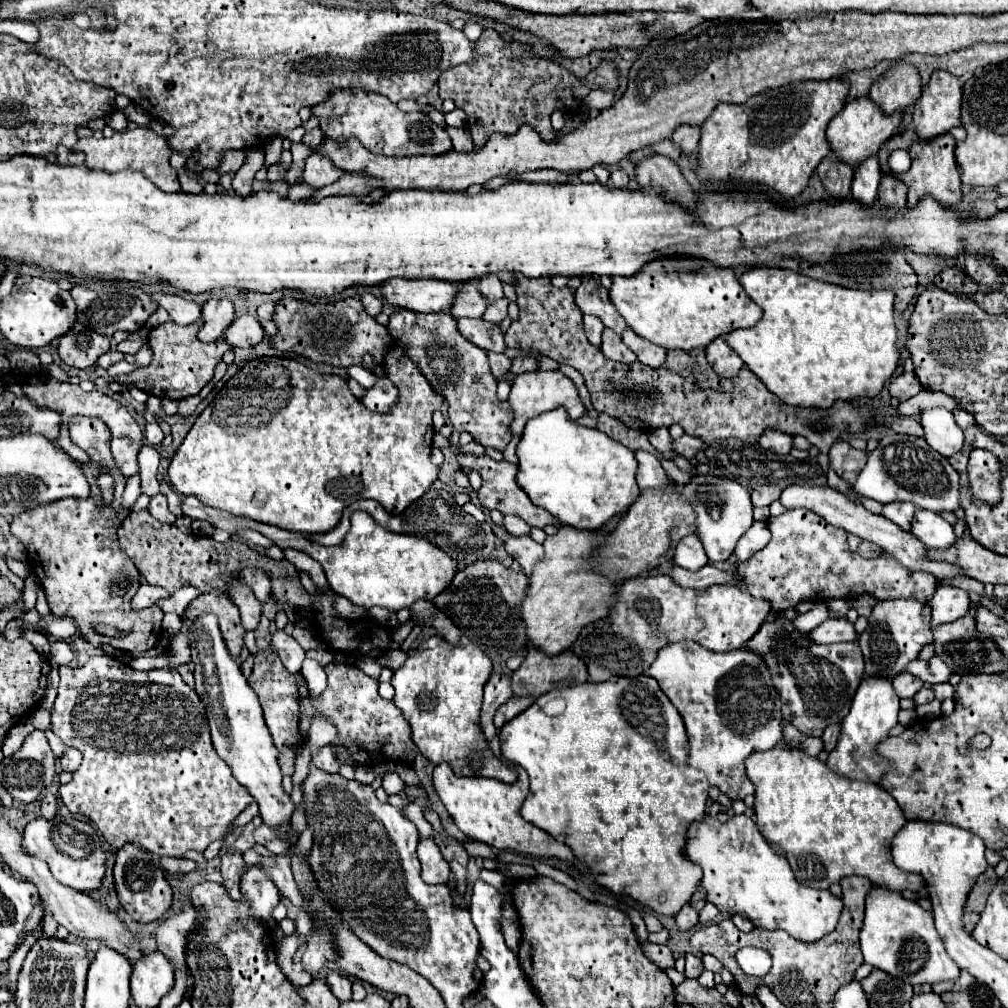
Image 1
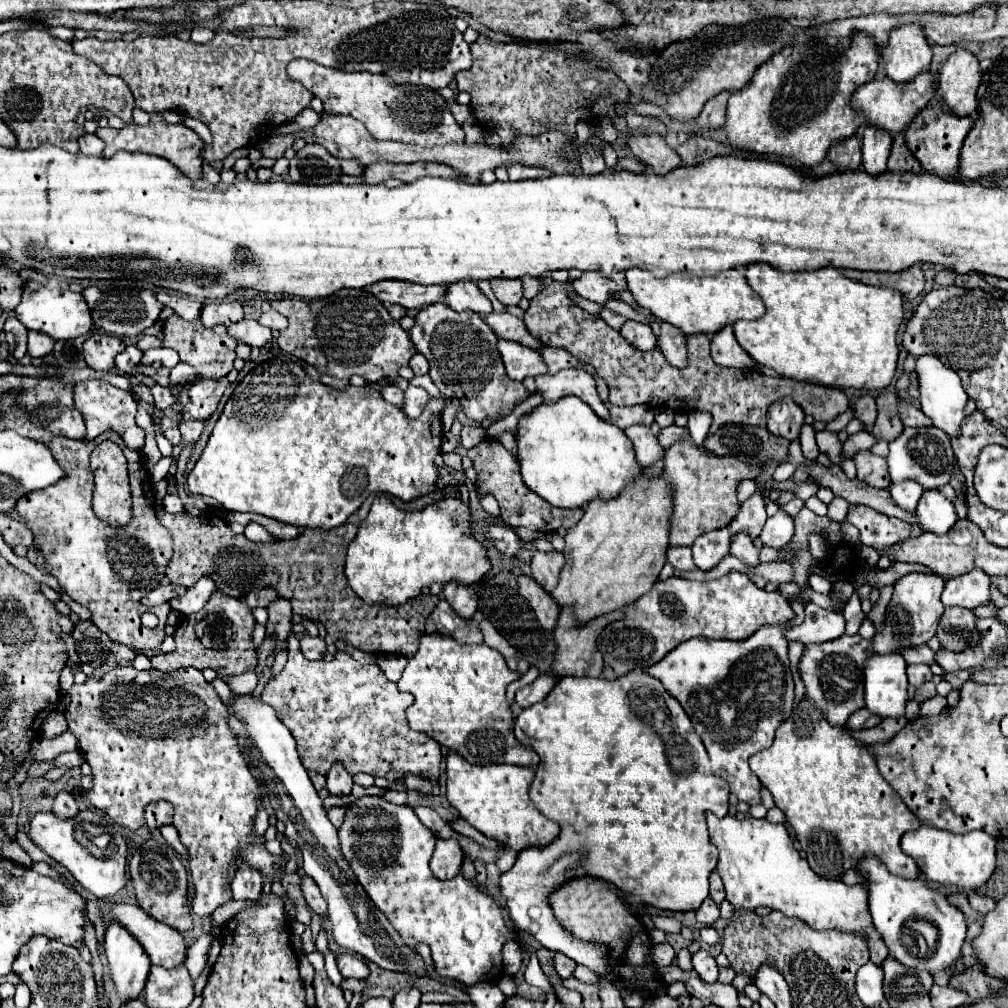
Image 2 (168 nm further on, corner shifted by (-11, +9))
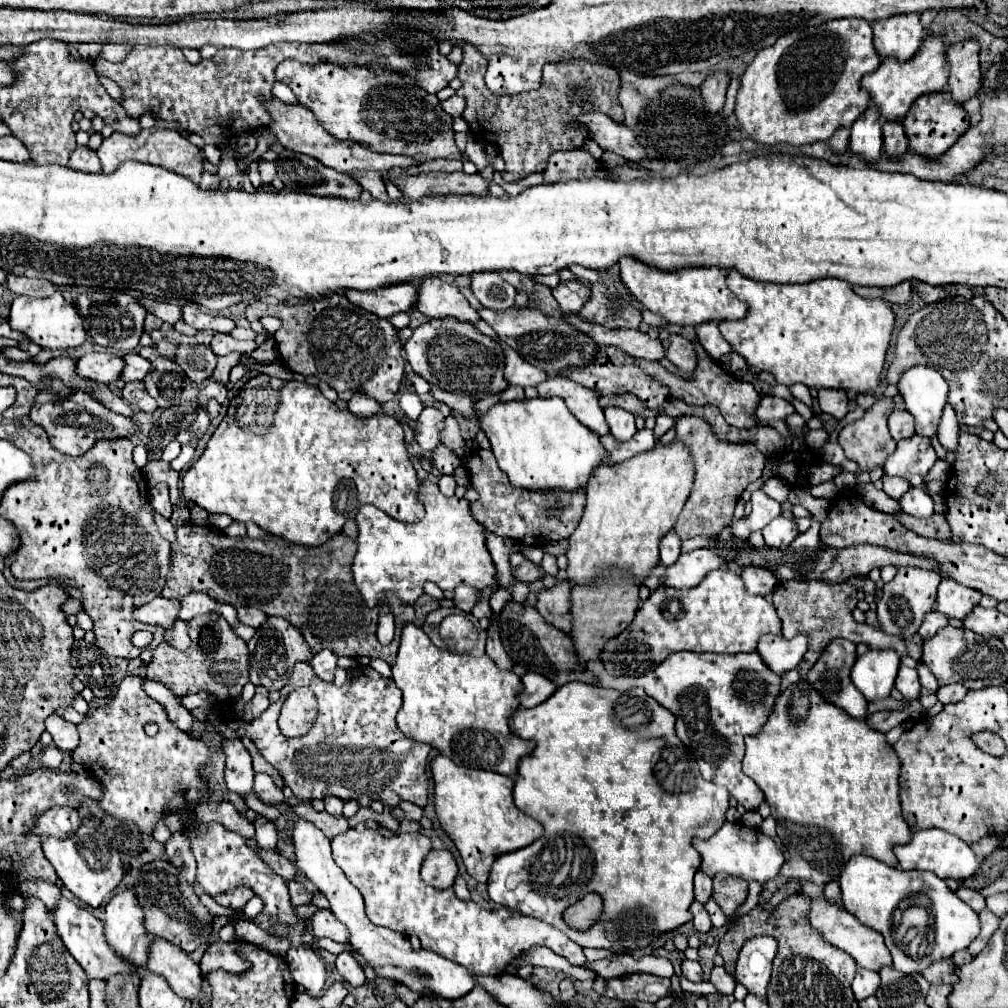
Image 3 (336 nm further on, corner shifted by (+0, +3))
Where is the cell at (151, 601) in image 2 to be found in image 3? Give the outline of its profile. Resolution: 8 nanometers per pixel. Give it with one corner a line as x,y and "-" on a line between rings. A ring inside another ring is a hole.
157,596
149,604
135,608
133,616
135,620
145,622
145,624
157,624
163,628
171,628
173,622
177,620
177,612
179,612
177,600
165,600
163,596

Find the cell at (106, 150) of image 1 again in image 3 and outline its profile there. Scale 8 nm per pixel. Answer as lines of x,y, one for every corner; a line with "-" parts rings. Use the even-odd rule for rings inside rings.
147,128
147,130
141,130
137,136
125,136
125,134
113,132
109,138
105,138
101,142
101,146
97,148
97,156
101,160
101,166
103,166
105,174
113,172
117,168
117,164
121,164
123,160
137,160
137,162
149,162
149,164
167,168
175,174
181,174
181,176
189,178
195,184
201,182
203,160
205,160
201,148
193,146
177,130
169,130
169,128

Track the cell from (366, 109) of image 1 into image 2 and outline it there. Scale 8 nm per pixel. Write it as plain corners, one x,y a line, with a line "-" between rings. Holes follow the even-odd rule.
296,58
286,68
288,76
308,88
318,96
328,114
348,114
360,120
376,140
396,140
418,146
442,146
442,144
462,144
464,130
456,124
448,102
438,94
438,90
424,86
400,86
394,84
384,74
370,72
342,72
336,68
326,68
316,62

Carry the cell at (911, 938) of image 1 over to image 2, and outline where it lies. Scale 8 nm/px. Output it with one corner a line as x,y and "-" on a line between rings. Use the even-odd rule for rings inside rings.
872,854
862,858
856,870
864,878
868,876
870,914
876,930
888,944
892,958
908,968
930,972
950,968
958,960
968,924
964,914
956,906
952,906
944,894
932,890
924,878
906,880
890,874
888,868

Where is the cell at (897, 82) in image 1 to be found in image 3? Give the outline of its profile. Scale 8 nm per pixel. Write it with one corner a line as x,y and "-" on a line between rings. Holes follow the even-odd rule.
901,14
873,22
873,44
881,60
911,60
925,40
919,14

